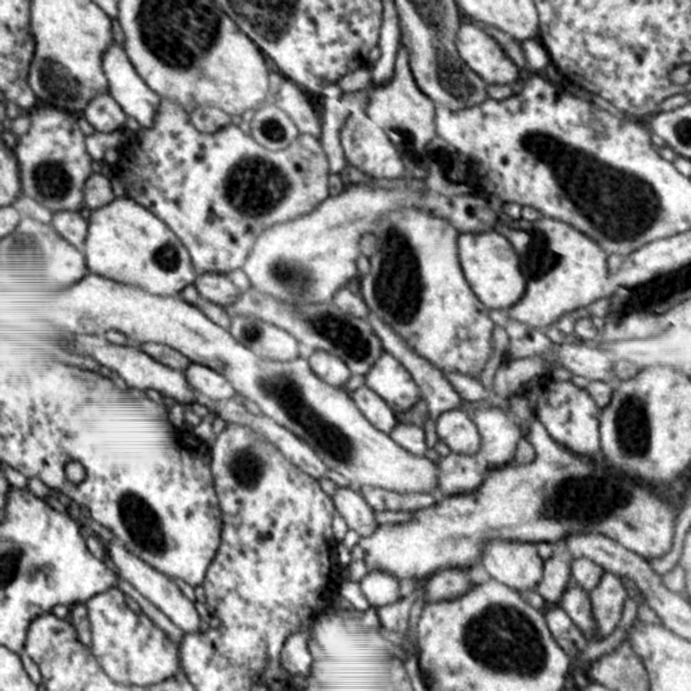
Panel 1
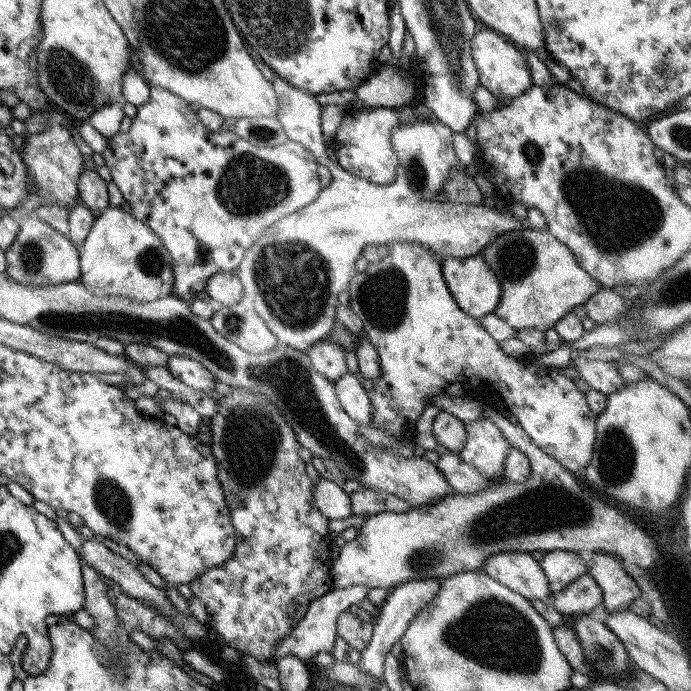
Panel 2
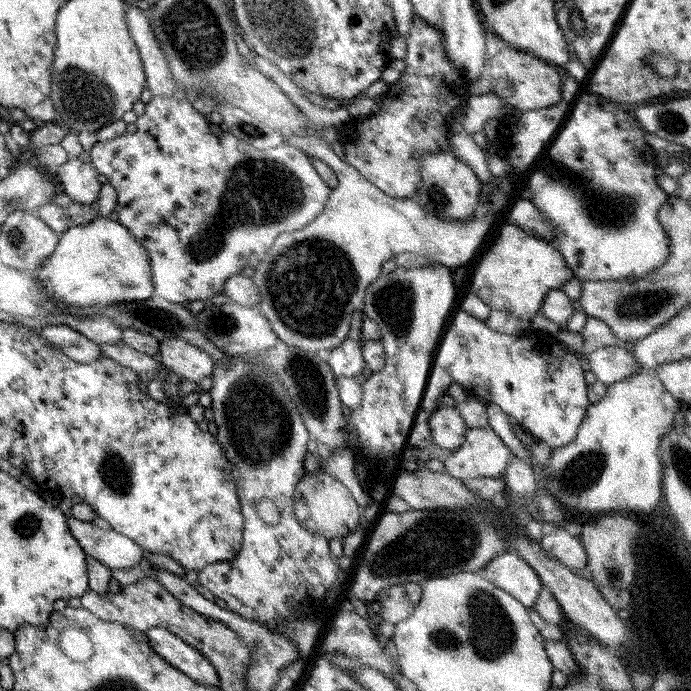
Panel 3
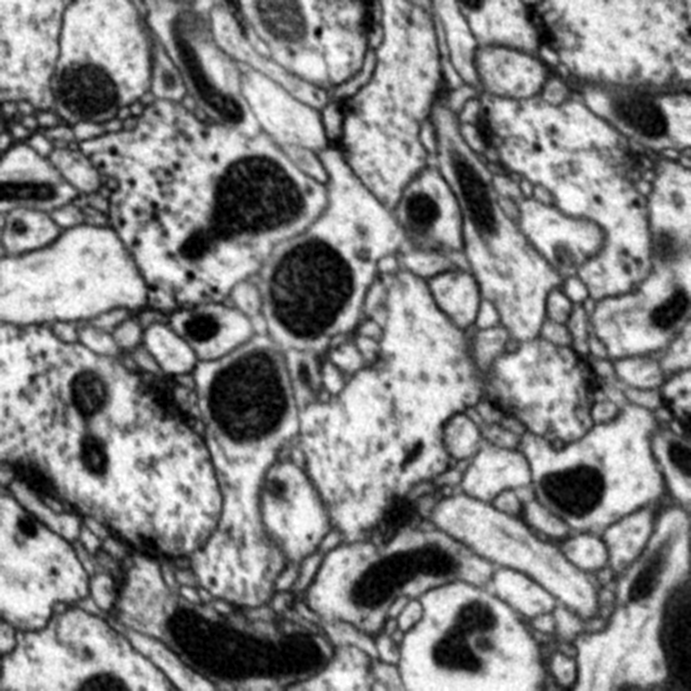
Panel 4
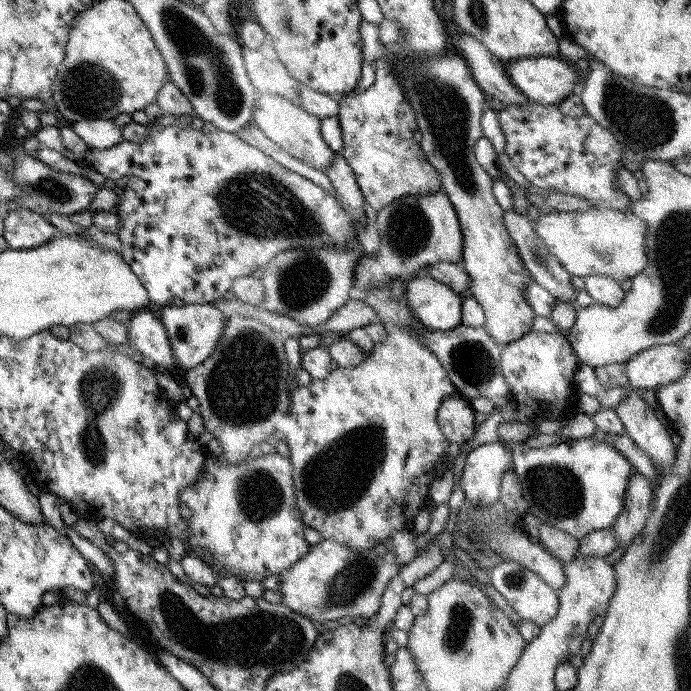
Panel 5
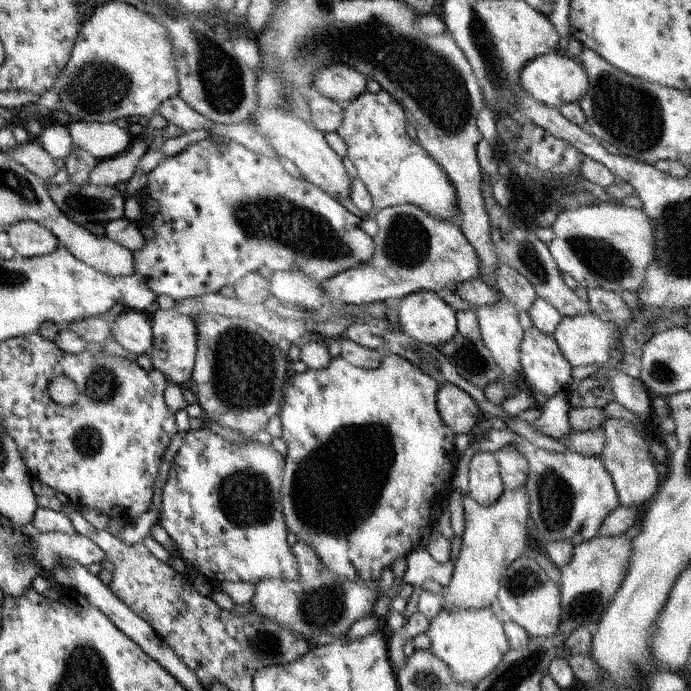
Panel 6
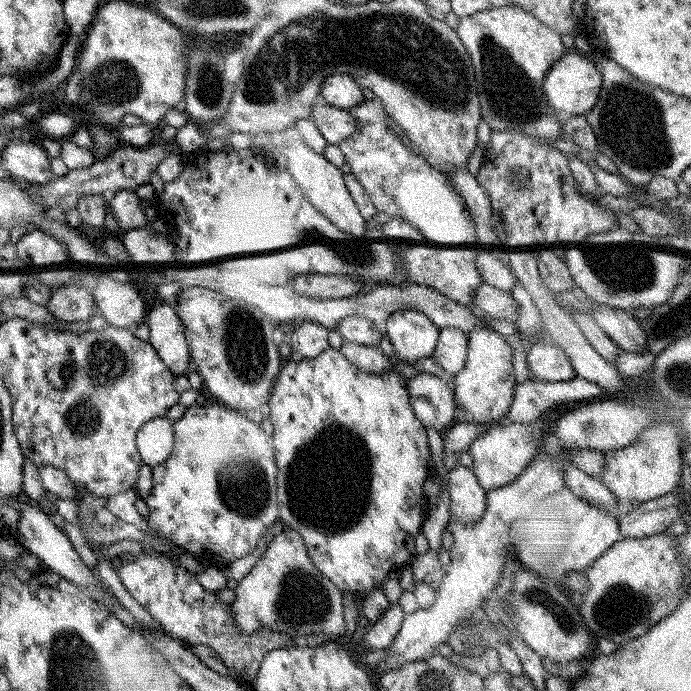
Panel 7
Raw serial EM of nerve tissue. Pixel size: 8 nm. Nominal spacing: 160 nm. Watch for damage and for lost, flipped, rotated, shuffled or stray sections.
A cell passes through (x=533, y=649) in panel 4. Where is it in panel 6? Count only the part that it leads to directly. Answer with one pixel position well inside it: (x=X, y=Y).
(x=473, y=643)

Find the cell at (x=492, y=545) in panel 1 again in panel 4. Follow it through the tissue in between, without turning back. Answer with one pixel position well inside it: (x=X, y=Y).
(x=517, y=590)

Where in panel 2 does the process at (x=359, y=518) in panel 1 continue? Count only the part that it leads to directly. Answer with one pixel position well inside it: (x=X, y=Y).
(x=332, y=501)

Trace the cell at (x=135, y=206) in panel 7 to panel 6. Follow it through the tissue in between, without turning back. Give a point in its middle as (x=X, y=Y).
(x=83, y=206)

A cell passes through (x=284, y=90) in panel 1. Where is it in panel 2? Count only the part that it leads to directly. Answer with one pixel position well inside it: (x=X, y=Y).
(x=293, y=277)

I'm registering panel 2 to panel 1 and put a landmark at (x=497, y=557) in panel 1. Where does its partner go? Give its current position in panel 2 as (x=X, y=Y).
(x=488, y=553)

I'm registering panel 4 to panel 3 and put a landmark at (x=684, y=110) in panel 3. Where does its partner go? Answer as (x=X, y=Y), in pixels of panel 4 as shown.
(x=674, y=111)

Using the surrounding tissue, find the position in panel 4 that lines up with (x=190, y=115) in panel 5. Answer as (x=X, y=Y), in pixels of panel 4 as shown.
(x=191, y=113)

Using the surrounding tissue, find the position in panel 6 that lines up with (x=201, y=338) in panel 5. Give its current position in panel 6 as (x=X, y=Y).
(x=199, y=339)

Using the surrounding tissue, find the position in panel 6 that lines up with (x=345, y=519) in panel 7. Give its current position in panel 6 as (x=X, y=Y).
(x=354, y=528)

